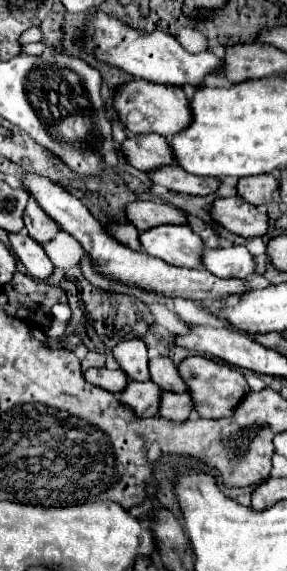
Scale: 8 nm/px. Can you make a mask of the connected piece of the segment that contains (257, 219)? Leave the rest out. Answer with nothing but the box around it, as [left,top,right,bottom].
[210,196,268,238]

